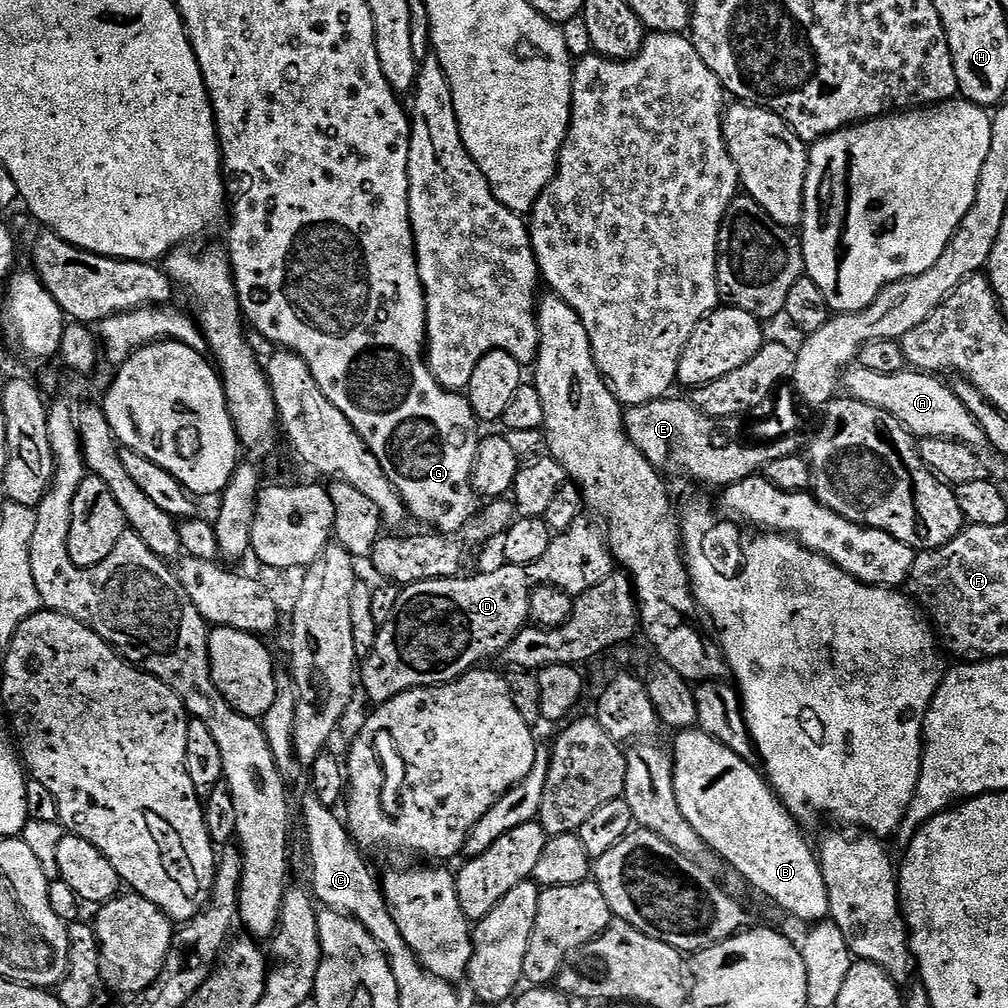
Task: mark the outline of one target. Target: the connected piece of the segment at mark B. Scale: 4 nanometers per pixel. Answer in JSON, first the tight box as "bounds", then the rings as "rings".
{"bounds":[670,727,828,922],"rings":[[[699,727],[685,728],[675,733],[676,741],[670,747],[670,759],[672,761],[672,778],[674,780],[674,794],[678,798],[678,806],[682,810],[682,814],[686,818],[686,822],[690,822],[690,826],[694,826],[694,830],[698,830],[698,834],[705,842],[708,843],[709,849],[713,853],[716,852],[741,876],[744,880],[749,880],[762,895],[768,900],[773,900],[778,907],[784,912],[789,912],[792,916],[797,916],[800,920],[810,920],[809,922],[823,921],[828,916],[828,891],[826,890],[826,882],[824,881],[824,870],[818,859],[817,853],[810,845],[804,841],[800,834],[800,827],[794,818],[789,815],[787,809],[780,802],[779,796],[772,790],[772,785],[762,775],[761,769],[755,763],[738,758],[738,754],[734,754],[734,750],[726,750],[726,746],[722,746],[722,742],[718,742],[714,738],[710,738],[710,734],[701,732]]]}

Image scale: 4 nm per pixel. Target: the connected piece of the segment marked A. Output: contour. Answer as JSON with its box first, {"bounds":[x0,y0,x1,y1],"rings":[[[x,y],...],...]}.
{"bounds":[842,366,989,454],"rings":[[[852,366],[842,377],[843,387],[848,387],[847,395],[858,402],[866,402],[878,410],[886,410],[903,428],[908,429],[913,437],[946,438],[957,440],[970,446],[981,454],[989,451],[986,434],[982,434],[982,426],[974,422],[974,414],[958,402],[958,396],[952,388],[943,384],[941,377],[919,370],[905,370],[898,374],[873,374],[871,370],[859,366]]]}

